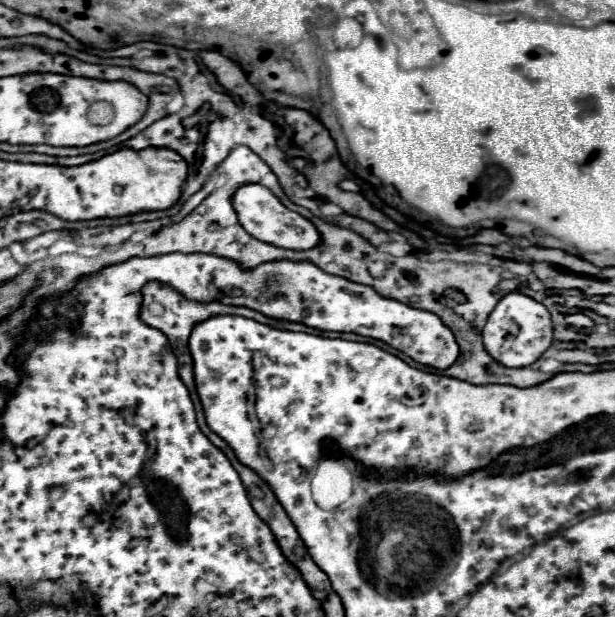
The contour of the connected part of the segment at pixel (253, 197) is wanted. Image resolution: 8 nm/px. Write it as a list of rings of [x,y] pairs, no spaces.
[[[245,183],[241,185],[233,197],[231,197],[233,209],[239,217],[241,227],[253,235],[259,241],[285,247],[285,249],[311,249],[313,245],[319,243],[319,233],[313,227],[311,221],[301,217],[299,213],[287,209],[267,187],[261,187],[259,183]]]

